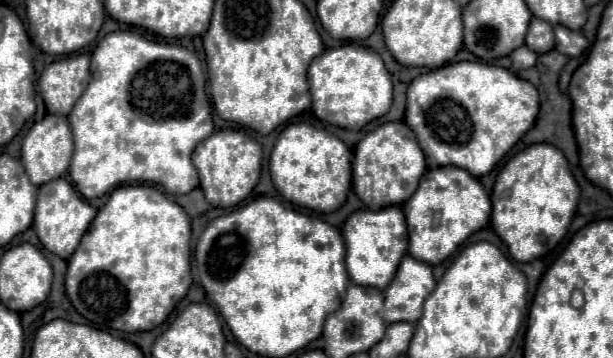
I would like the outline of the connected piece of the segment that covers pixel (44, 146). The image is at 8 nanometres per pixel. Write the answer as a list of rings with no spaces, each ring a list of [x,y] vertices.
[[[49,113],[27,131],[27,135],[23,139],[23,147],[21,147],[21,163],[25,165],[29,179],[37,187],[43,183],[49,183],[57,177],[63,177],[69,169],[71,155],[73,155],[73,135],[71,135],[67,117],[57,117],[57,115],[49,115]]]

